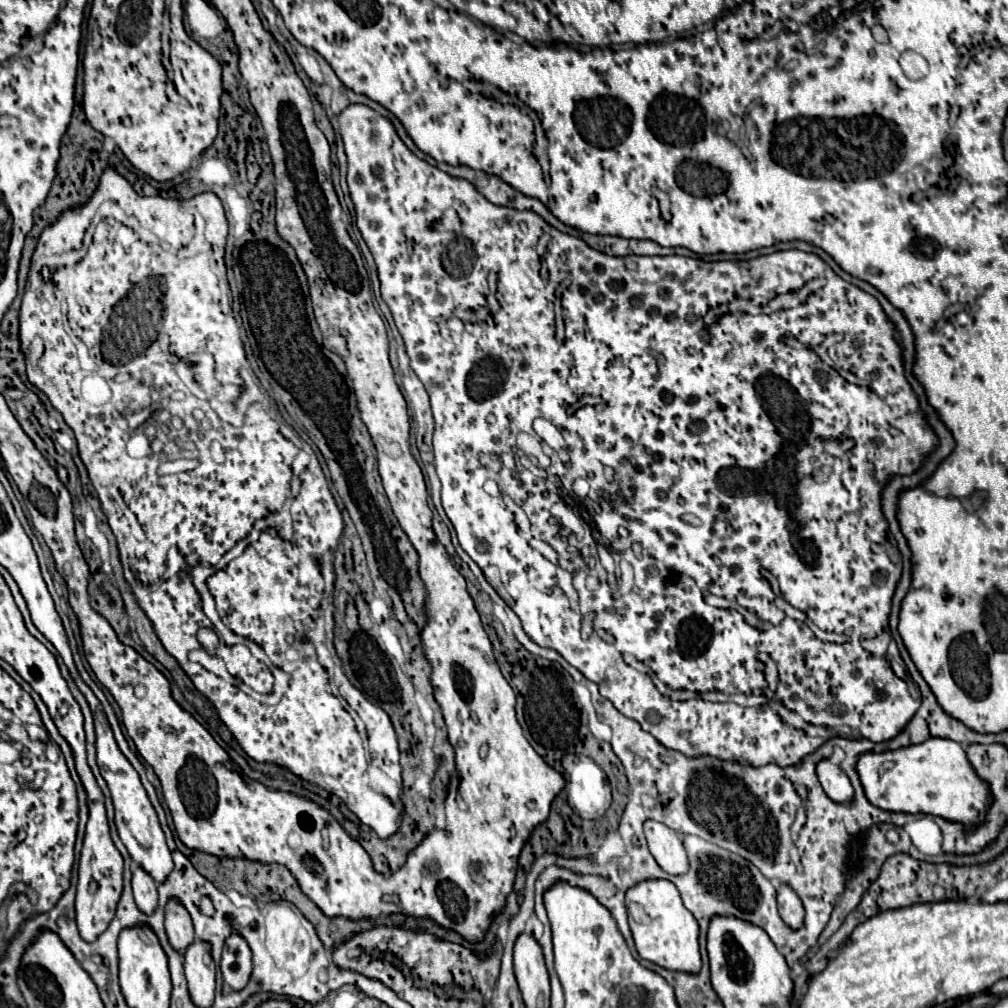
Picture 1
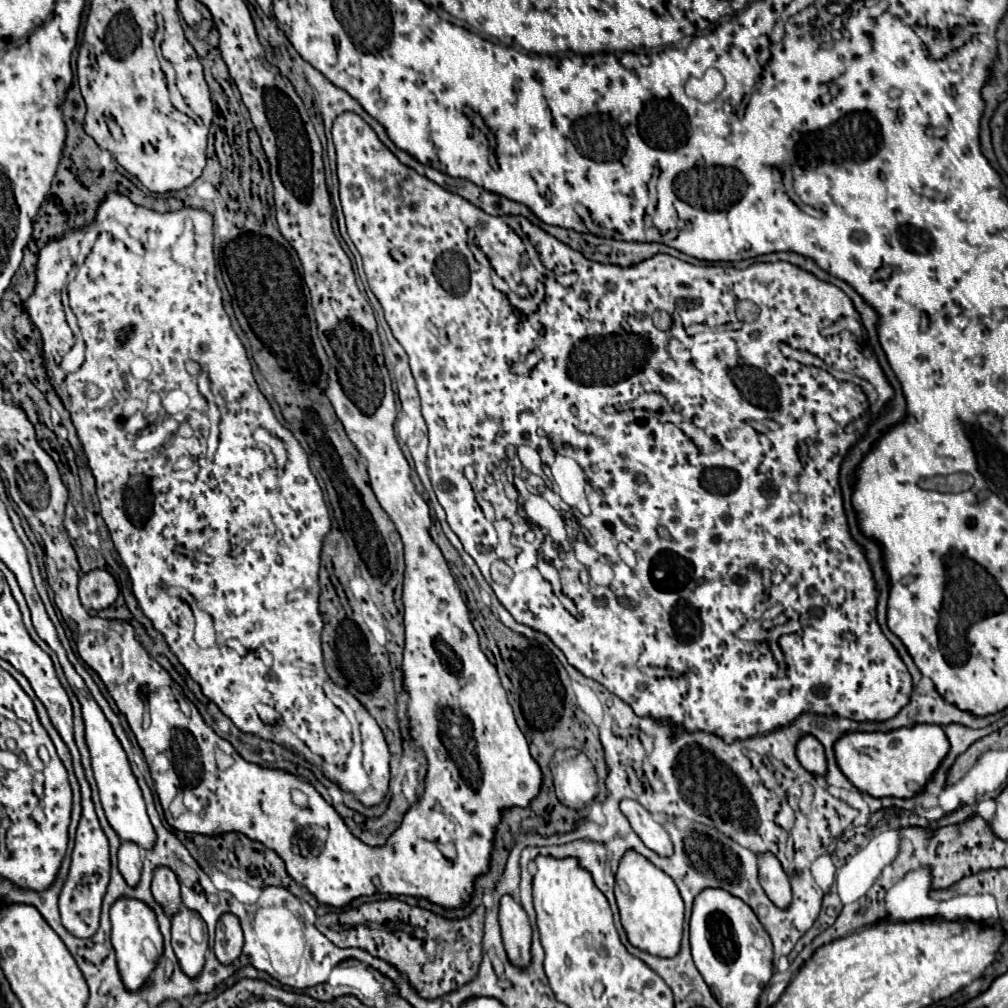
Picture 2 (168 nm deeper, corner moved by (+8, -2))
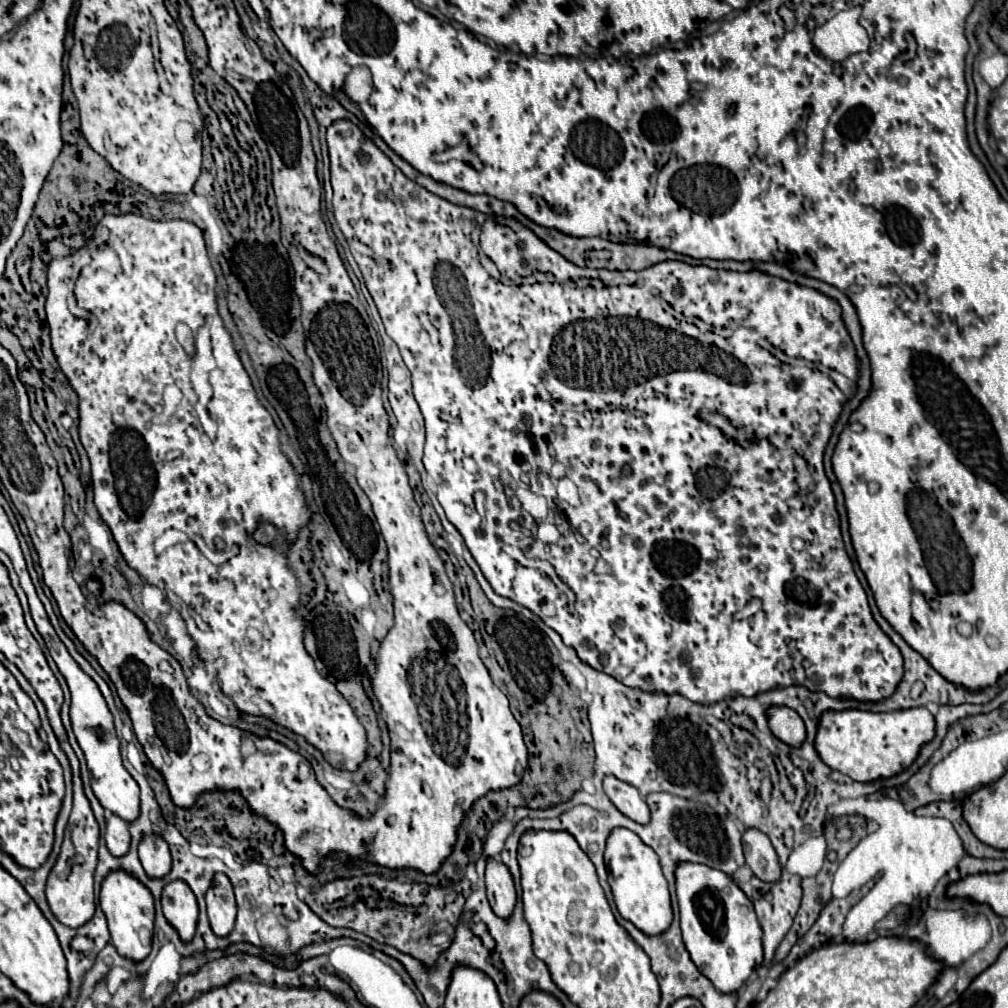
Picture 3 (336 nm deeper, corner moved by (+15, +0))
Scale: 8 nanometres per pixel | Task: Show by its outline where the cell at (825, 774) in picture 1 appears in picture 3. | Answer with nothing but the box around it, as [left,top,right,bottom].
[767,705,805,747]

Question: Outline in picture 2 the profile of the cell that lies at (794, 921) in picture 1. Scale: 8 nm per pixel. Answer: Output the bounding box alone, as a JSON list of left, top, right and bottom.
[758,853,792,911]

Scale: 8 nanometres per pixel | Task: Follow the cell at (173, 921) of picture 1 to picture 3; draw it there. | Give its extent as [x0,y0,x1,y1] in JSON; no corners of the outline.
[139,833,171,879]

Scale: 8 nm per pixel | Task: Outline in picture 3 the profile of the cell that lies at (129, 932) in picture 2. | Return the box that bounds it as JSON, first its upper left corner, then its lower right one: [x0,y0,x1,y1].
[101,871,155,961]

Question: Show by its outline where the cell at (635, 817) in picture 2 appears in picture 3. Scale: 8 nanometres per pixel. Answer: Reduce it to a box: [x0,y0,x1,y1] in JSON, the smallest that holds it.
[603,775,649,825]

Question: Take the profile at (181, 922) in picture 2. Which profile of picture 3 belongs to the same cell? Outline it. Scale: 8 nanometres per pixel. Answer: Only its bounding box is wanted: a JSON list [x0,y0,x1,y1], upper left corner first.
[161,881,197,941]

